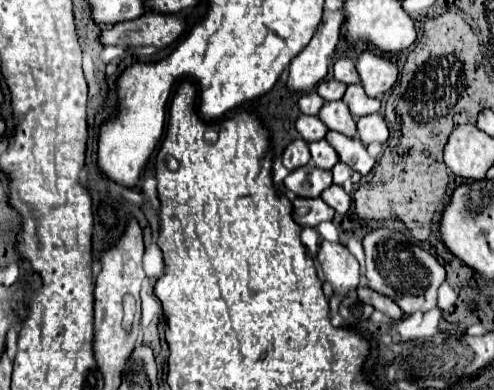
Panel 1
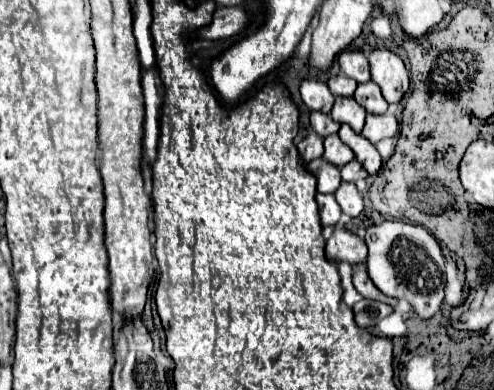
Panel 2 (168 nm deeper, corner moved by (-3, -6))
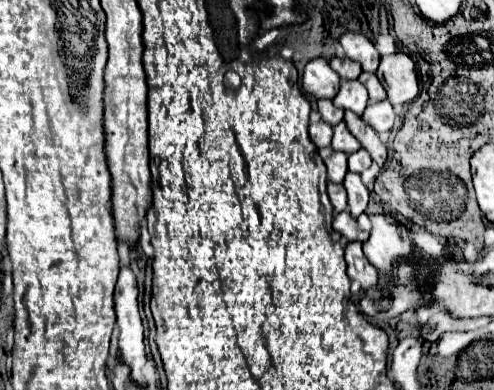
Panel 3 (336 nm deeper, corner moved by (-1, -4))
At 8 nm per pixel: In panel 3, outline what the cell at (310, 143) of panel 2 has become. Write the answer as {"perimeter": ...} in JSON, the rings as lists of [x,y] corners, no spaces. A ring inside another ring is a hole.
{"perimeter":[[[323,119],[319,123],[309,125],[309,135],[317,147],[329,147],[333,137],[333,127],[329,127]]]}

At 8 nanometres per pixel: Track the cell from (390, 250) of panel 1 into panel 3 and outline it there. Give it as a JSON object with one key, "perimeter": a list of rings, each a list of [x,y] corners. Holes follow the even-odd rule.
{"perimeter":[[[387,213],[369,215],[369,219],[371,233],[369,239],[363,241],[363,253],[377,267],[377,271],[391,273],[395,261],[415,253],[415,245],[409,239],[409,229]]]}

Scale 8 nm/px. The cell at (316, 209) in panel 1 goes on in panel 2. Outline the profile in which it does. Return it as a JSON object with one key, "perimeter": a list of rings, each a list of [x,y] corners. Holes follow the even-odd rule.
{"perimeter":[[[317,193],[315,195],[315,201],[319,205],[319,213],[321,213],[321,225],[327,227],[327,225],[335,225],[339,219],[341,219],[341,209],[335,201],[333,195],[321,195]]]}

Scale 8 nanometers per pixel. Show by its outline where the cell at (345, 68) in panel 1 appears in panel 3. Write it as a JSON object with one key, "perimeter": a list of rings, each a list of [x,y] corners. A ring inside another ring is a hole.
{"perimeter":[[[345,33],[341,39],[341,45],[345,49],[345,55],[353,61],[359,61],[363,71],[371,71],[375,73],[381,61],[381,55],[377,53],[377,49],[373,47],[373,43],[361,35],[361,33]]]}

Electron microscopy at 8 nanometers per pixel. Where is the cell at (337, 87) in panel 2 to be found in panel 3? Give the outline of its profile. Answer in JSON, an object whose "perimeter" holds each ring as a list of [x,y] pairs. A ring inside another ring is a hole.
{"perimeter":[[[333,55],[329,63],[343,79],[357,79],[361,73],[361,65],[357,65],[357,61],[349,61],[349,57]]]}

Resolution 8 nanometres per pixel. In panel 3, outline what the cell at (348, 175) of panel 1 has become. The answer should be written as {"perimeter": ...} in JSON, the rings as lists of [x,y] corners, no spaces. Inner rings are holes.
{"perimeter":[[[359,149],[355,153],[349,155],[349,171],[355,171],[355,173],[361,173],[365,169],[371,167],[371,157],[365,149]]]}

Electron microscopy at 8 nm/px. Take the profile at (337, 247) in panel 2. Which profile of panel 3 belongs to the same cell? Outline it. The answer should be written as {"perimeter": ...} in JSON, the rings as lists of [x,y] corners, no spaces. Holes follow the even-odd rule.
{"perimeter":[[[343,211],[343,213],[337,213],[337,215],[335,215],[335,219],[333,219],[333,229],[339,231],[347,241],[361,241],[361,243],[363,243],[363,241],[369,237],[369,233],[363,231],[363,229],[357,225],[355,217],[353,217],[349,211]]]}

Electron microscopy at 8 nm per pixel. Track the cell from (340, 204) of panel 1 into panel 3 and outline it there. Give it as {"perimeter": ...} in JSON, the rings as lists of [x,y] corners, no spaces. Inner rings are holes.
{"perimeter":[[[351,171],[345,175],[343,185],[345,185],[347,195],[349,195],[349,213],[351,213],[353,217],[359,217],[359,215],[367,209],[369,189],[363,185],[359,173],[351,173]]]}

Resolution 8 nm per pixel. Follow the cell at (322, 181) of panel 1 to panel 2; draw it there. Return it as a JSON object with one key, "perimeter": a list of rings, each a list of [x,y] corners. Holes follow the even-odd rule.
{"perimeter":[[[315,159],[307,163],[307,171],[317,179],[317,193],[335,193],[339,187],[339,167],[327,163],[325,159]]]}

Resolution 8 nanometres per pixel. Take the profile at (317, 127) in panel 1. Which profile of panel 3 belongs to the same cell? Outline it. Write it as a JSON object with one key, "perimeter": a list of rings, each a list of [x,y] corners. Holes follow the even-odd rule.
{"perimeter":[[[319,99],[319,113],[329,125],[337,125],[343,121],[343,109],[337,109],[331,99]]]}

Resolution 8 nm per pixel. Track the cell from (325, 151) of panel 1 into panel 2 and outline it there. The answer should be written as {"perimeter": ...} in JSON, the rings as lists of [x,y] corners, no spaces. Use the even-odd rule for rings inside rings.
{"perimeter":[[[329,135],[329,137],[325,137],[323,159],[327,159],[327,163],[335,163],[337,167],[343,167],[349,161],[353,161],[355,155],[345,143],[341,143],[341,139],[337,135]]]}

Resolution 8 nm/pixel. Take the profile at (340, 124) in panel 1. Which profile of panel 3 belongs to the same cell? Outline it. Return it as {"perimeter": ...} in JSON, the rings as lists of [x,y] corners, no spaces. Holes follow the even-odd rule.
{"perimeter":[[[353,79],[353,81],[343,81],[341,83],[341,89],[335,95],[333,103],[341,109],[349,109],[357,115],[363,115],[363,111],[367,107],[367,99],[369,99],[367,89],[357,79]]]}

